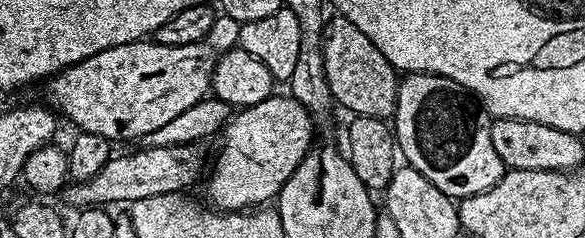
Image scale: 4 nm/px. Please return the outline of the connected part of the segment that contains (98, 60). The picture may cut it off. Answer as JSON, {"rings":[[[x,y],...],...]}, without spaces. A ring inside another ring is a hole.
{"rings":[[[153,39],[125,41],[122,45],[113,45],[91,57],[83,57],[80,63],[69,65],[61,73],[49,78],[49,104],[63,118],[75,121],[83,133],[104,135],[112,143],[145,139],[152,131],[164,127],[176,115],[188,111],[192,103],[202,100],[211,92],[210,73],[158,73],[158,52],[160,46]]]}

